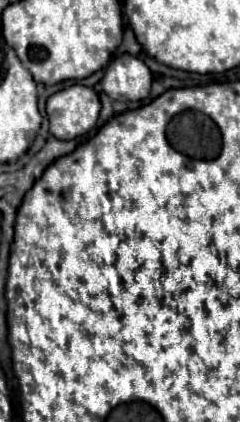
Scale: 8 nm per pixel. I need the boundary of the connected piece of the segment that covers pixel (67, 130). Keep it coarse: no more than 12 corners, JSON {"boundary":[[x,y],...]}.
{"boundary":[[71,85],[47,99],[49,131],[61,141],[89,133],[99,95]]}

